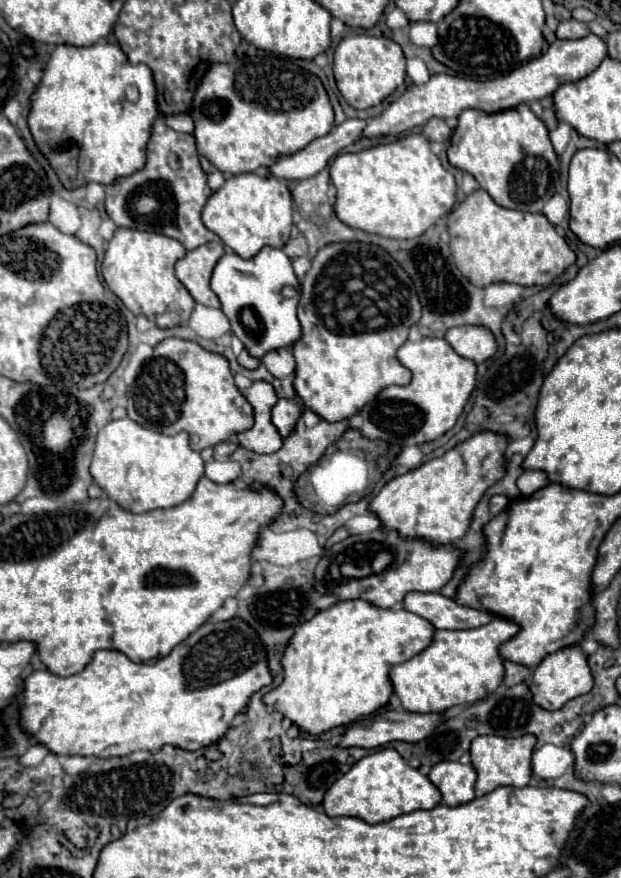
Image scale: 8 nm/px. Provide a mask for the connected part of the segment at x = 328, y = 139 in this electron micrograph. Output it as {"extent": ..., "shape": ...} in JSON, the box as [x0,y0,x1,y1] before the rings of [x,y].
{"extent":[268,119,366,179],"shape":[[[346,119],[342,125],[334,127],[328,135],[314,139],[312,143],[308,143],[304,149],[280,157],[274,165],[268,167],[268,171],[278,177],[278,179],[308,179],[314,177],[318,171],[322,171],[330,157],[334,157],[336,153],[340,153],[344,147],[352,145],[356,139],[360,139],[362,129],[364,129],[366,121],[362,119]]]}

